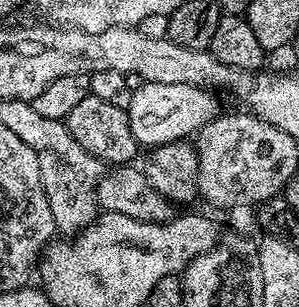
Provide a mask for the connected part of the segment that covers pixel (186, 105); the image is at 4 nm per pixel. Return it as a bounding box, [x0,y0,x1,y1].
[126,83,220,149]

